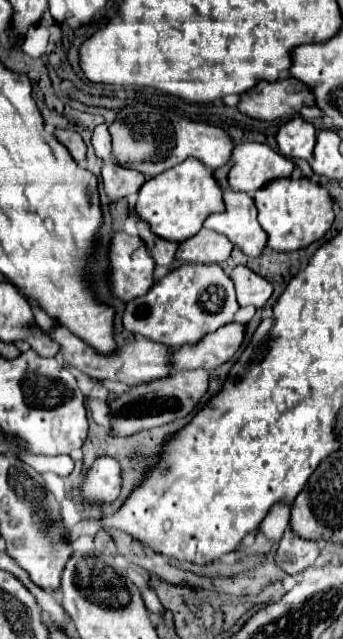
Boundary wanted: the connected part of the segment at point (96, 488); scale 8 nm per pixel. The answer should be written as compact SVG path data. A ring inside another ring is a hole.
M101 455L73 489L83 505L111 505L121 493L121 465L115 457Z

